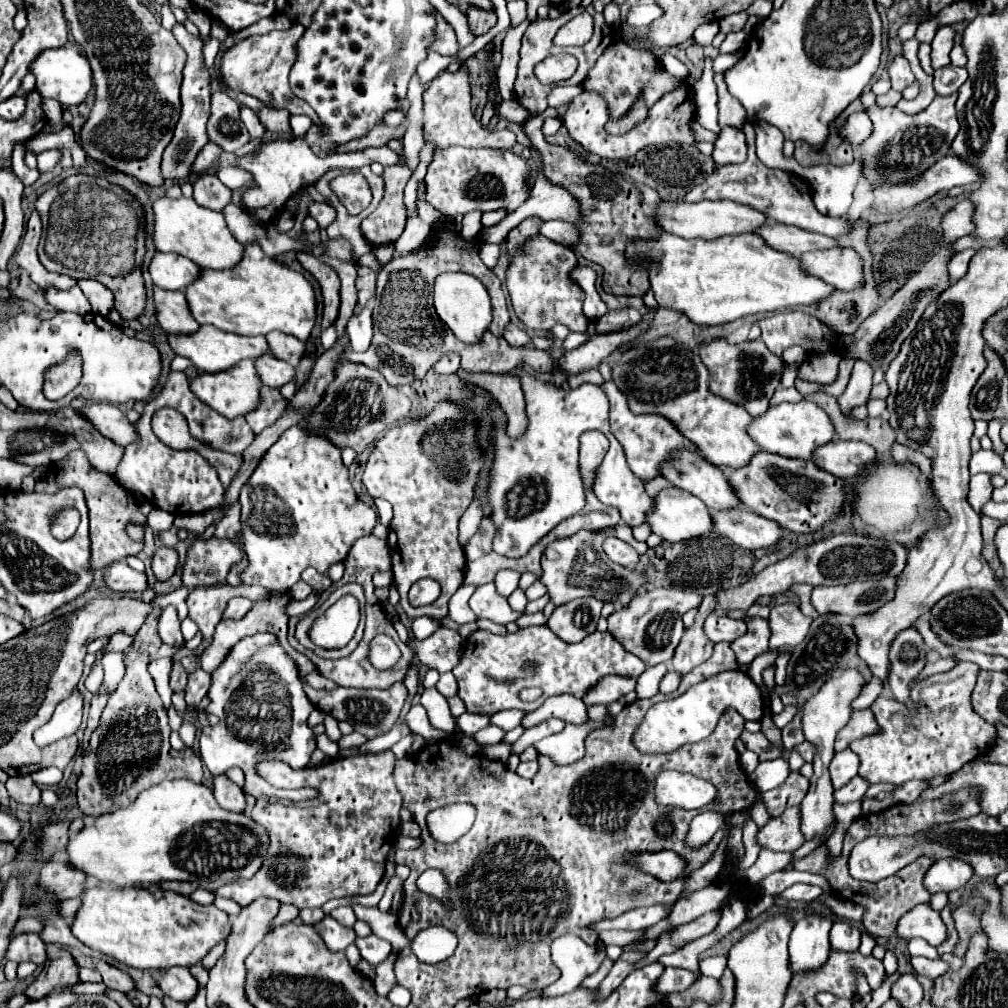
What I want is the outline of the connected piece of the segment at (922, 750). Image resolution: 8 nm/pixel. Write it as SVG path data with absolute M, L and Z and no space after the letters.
M957 663L953 667L953 673L955 671L963 673L963 677L949 685L929 685L919 689L919 709L913 717L907 711L907 705L895 699L879 697L871 705L881 731L851 743L851 751L861 759L859 777L869 781L869 785L899 785L911 779L931 779L955 773L965 763L983 757L989 751L995 741L995 727L987 725L987 721L983 721L983 717L979 717L971 707L971 691L979 667L975 663Z

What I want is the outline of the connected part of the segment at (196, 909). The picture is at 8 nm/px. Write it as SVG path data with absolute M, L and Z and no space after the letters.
M101 887L87 889L83 893L83 905L77 911L77 917L71 925L73 935L83 941L87 947L105 953L125 965L147 971L165 971L171 967L193 967L219 943L227 941L231 935L229 915L219 911L215 905L199 905L189 897L183 897L175 891L145 891L145 889L125 889L125 891L107 891Z

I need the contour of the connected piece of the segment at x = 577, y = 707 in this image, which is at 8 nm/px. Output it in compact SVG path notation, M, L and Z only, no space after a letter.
M549 697L539 709L535 709L533 713L527 713L521 721L521 727L523 729L529 729L533 725L539 725L551 717L557 717L565 723L575 723L575 725L581 725L581 723L587 723L589 717L587 717L587 705L577 699L577 697Z

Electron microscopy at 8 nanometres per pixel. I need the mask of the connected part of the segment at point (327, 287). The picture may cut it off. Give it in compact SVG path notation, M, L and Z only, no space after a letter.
M297 251L297 259L299 263L319 281L321 289L323 289L323 299L325 299L325 315L323 315L323 323L321 327L329 327L339 313L339 275L333 267L321 263L317 257L313 257L307 251Z

